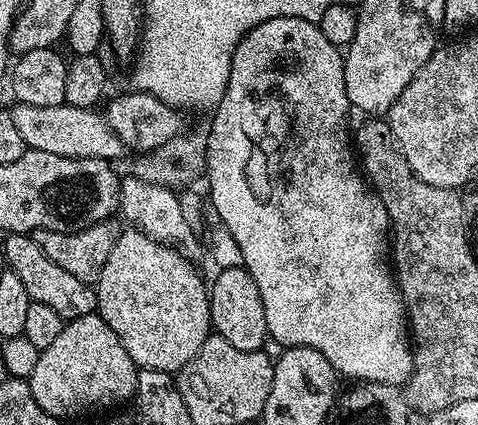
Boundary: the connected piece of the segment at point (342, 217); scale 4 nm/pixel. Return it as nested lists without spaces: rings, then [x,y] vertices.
[[[275,17],[274,19],[266,19],[261,25],[255,25],[245,37],[238,43],[238,47],[234,51],[234,55],[230,59],[230,79],[226,87],[226,95],[222,95],[219,105],[216,106],[211,114],[212,126],[206,129],[208,139],[208,151],[206,154],[206,178],[208,177],[208,193],[212,196],[212,209],[217,213],[219,224],[224,226],[226,231],[230,231],[230,235],[234,235],[234,243],[238,243],[239,249],[242,250],[242,259],[244,260],[243,269],[254,279],[254,283],[258,283],[258,295],[262,295],[262,308],[266,310],[266,327],[268,328],[268,336],[274,342],[277,341],[280,347],[310,347],[314,351],[321,353],[328,360],[332,368],[336,370],[341,378],[352,377],[353,382],[357,381],[373,381],[374,383],[386,383],[403,387],[407,385],[410,375],[412,374],[412,349],[410,348],[410,326],[406,320],[406,310],[404,301],[400,298],[400,290],[397,286],[394,276],[394,269],[388,260],[390,257],[390,233],[388,223],[388,212],[386,207],[376,196],[375,192],[370,191],[366,184],[365,178],[362,176],[361,170],[358,168],[357,158],[354,156],[354,141],[350,136],[350,125],[348,129],[348,113],[350,114],[350,106],[348,96],[346,95],[346,75],[344,74],[344,58],[341,50],[334,44],[330,43],[330,39],[326,39],[326,35],[322,35],[319,24],[306,19],[298,19],[297,17]]]

